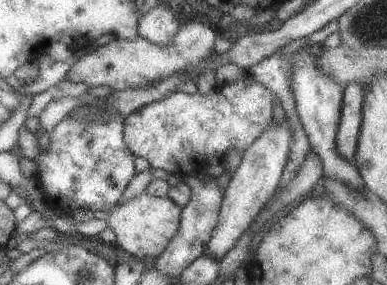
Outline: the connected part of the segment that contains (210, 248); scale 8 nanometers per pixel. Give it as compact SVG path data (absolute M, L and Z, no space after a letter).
M270 123L257 139L253 140L243 151L239 165L228 180L222 194L222 200L216 217L216 224L205 242L203 254L218 262L232 249L243 235L258 211L275 193L281 179L281 172L287 161L290 142L290 126L286 123L276 125Z

